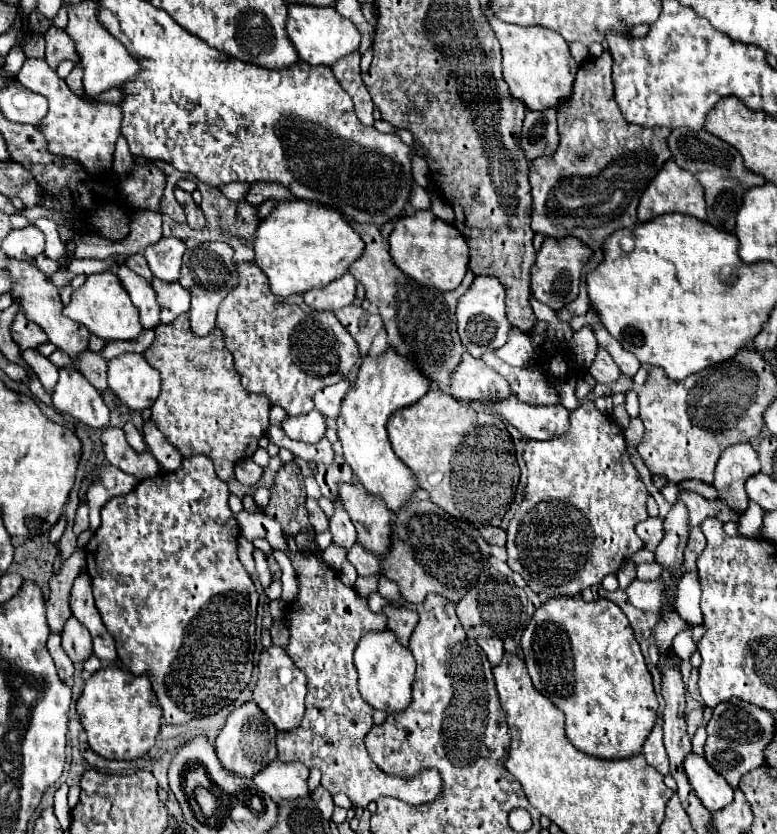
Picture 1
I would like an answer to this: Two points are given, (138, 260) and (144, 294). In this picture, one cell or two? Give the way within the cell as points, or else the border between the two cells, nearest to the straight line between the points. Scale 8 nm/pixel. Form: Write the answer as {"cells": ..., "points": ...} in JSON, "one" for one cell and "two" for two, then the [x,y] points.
{"cells":"two","points":[[124,263],[131,271],[134,271],[151,284]]}

